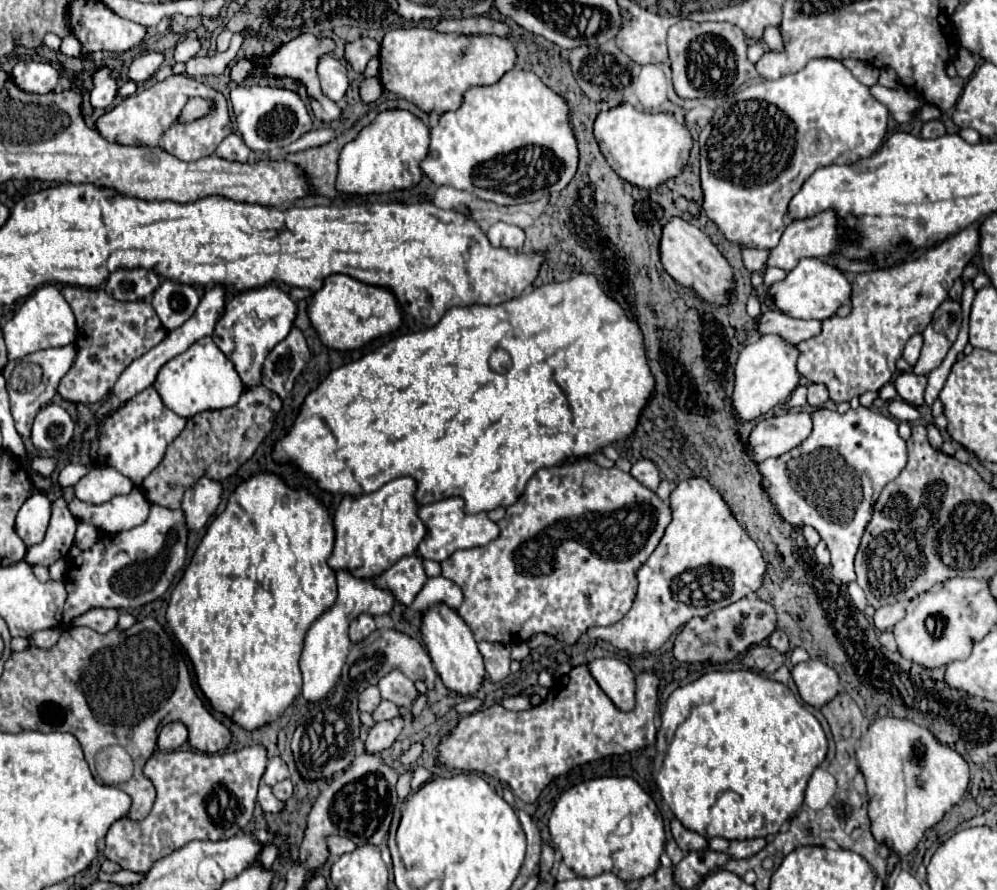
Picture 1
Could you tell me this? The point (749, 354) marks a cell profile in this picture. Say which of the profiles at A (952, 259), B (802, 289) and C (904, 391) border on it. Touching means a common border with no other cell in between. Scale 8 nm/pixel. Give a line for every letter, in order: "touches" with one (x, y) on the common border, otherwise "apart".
A: touches (796, 362)
B: apart
C: apart

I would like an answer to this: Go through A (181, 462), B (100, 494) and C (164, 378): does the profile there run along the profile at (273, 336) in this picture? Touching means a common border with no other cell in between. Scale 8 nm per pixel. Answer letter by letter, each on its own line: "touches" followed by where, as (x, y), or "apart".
A: touches (252, 385)
B: apart
C: touches (229, 359)

